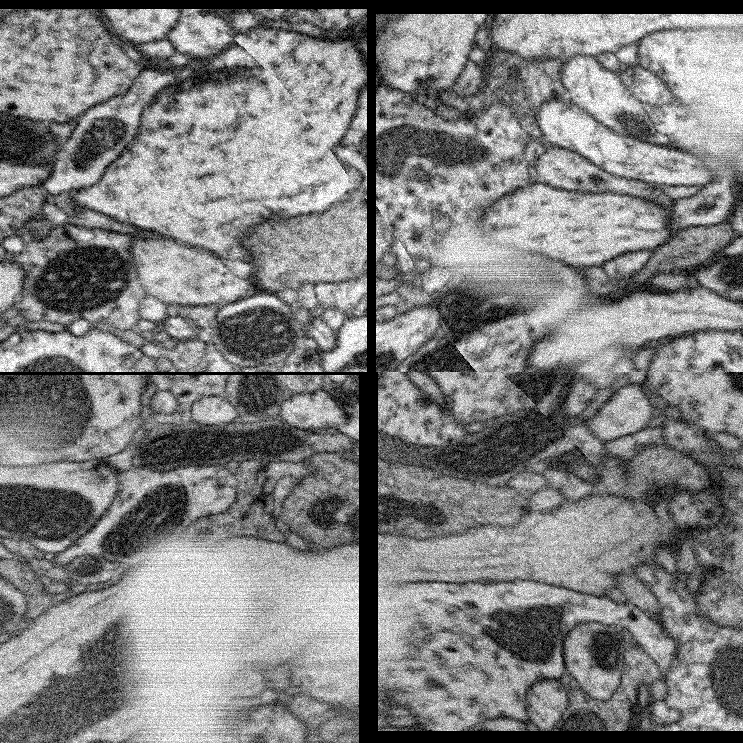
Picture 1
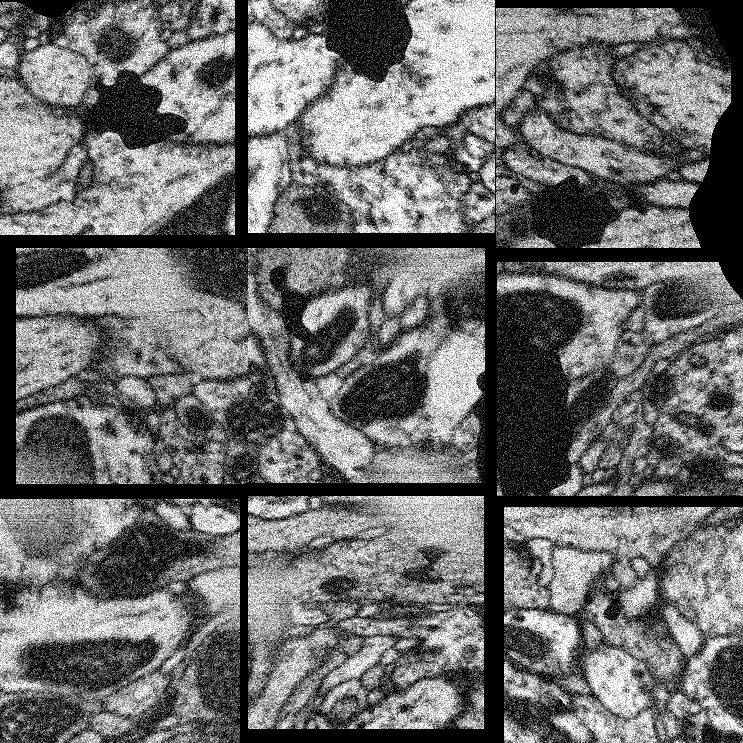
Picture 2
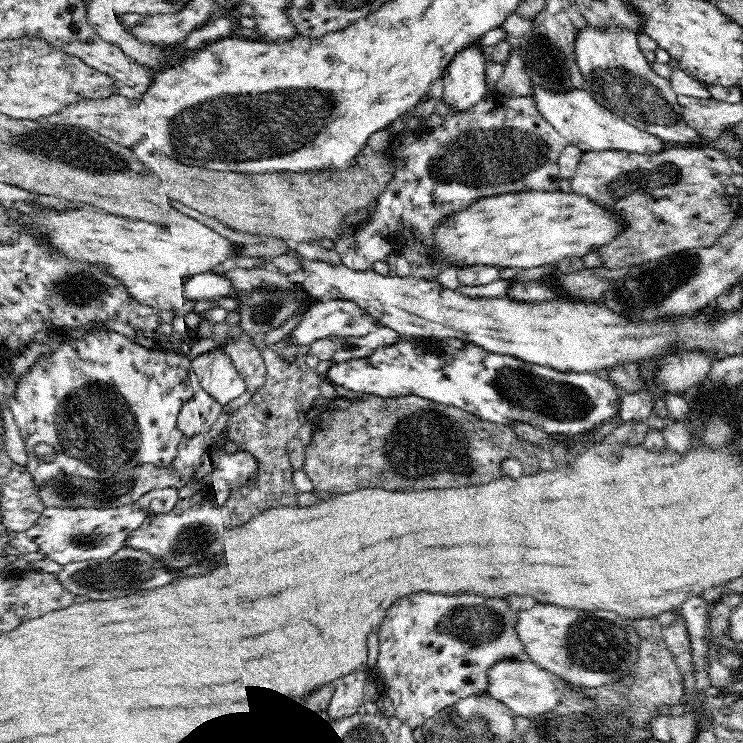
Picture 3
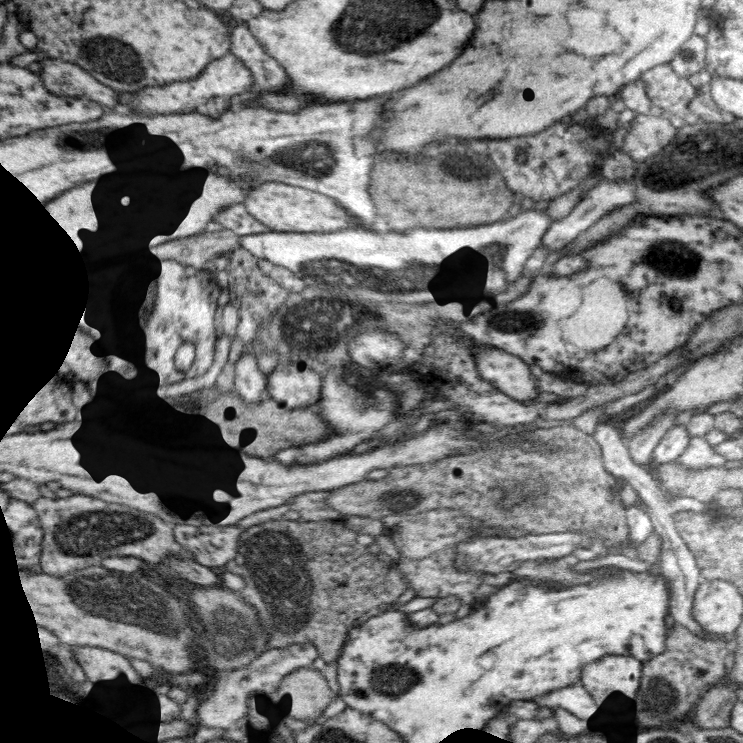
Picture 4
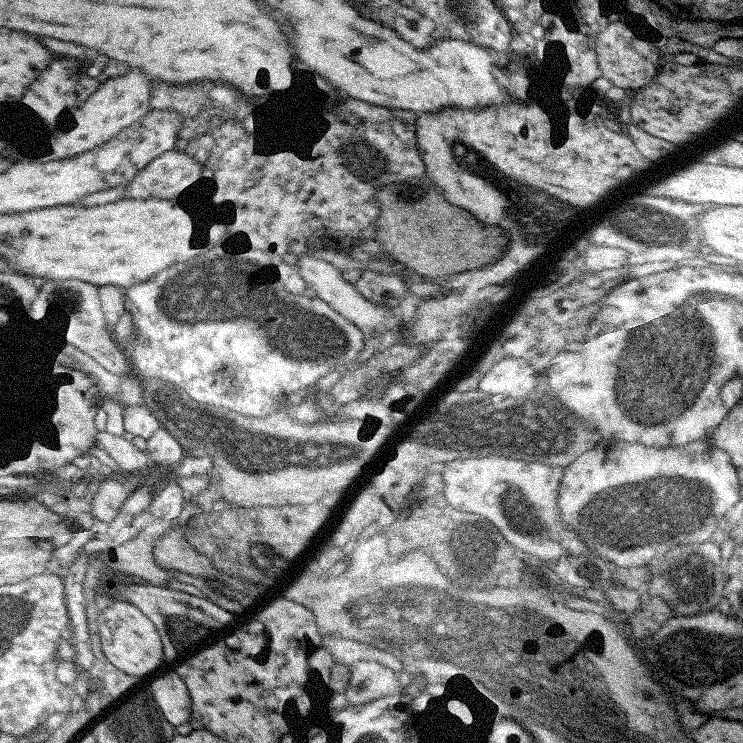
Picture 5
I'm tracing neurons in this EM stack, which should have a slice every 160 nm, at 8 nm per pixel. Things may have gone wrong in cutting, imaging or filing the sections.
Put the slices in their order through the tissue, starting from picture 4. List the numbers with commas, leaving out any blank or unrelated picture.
4, 2, 5, 1, 3

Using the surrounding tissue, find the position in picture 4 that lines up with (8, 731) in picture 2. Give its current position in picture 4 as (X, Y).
(59, 532)

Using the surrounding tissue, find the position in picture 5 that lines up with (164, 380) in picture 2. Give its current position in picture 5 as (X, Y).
(582, 249)

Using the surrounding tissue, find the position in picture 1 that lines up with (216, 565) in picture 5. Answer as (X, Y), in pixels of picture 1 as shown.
(492, 547)

